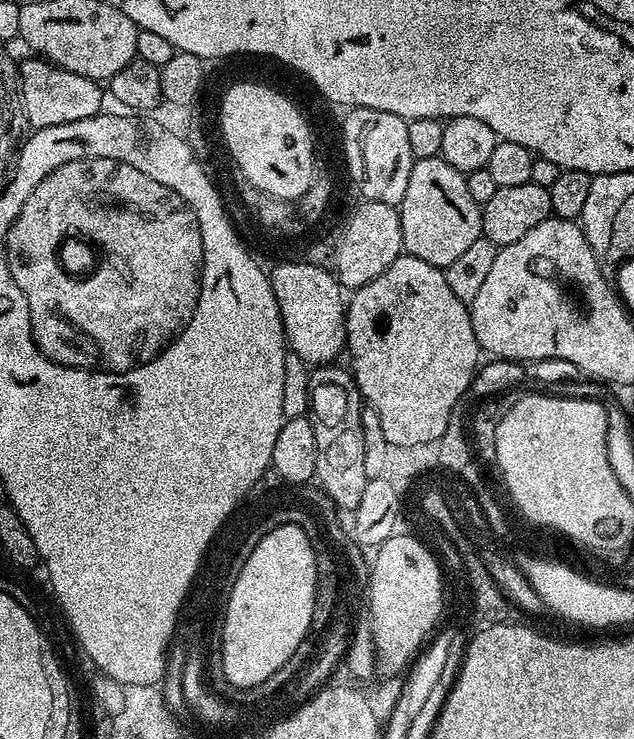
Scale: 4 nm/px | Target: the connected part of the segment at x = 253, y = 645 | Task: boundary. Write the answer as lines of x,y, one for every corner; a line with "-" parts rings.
279,525
270,530
250,551
225,606
224,627
218,644
225,681
236,688
254,688
253,690
267,685
280,672
279,668
283,669
301,651
305,643
303,640
312,628
312,619
317,615
314,610
315,601
316,552
310,539
297,525

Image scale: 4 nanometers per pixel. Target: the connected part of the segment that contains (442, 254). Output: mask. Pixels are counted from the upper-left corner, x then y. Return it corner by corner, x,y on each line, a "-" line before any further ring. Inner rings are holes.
440,156
413,163
406,194
398,207
404,252
422,258
422,262
430,262
435,268
448,268
475,240
481,239
481,205
470,198
465,173
454,170

